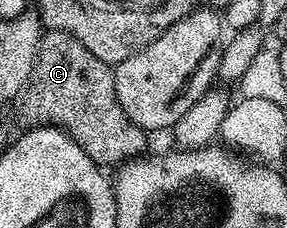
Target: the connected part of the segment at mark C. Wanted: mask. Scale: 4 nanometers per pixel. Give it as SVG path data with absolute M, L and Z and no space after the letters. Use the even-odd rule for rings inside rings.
M47 31L38 44L30 80L20 97L20 120L21 116L27 129L61 128L99 166L121 166L145 153L148 133L124 114L116 98L113 67L63 32Z

